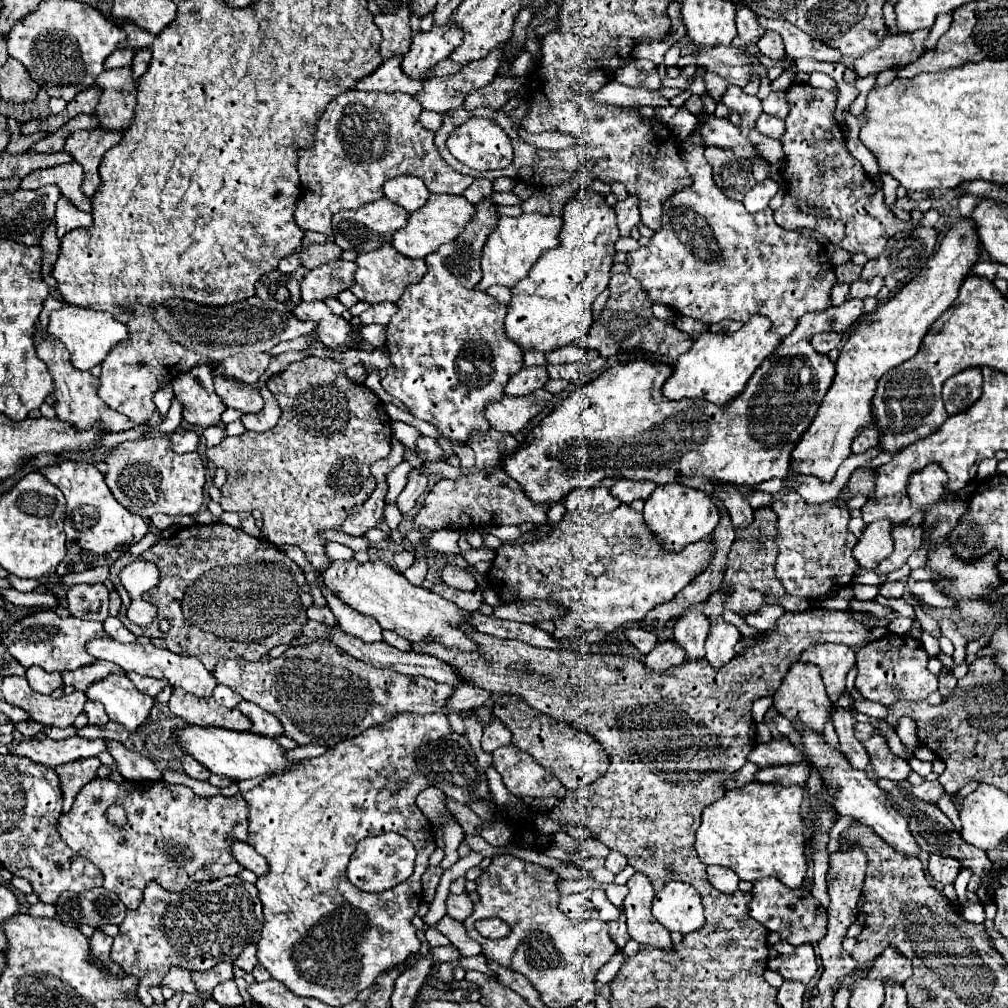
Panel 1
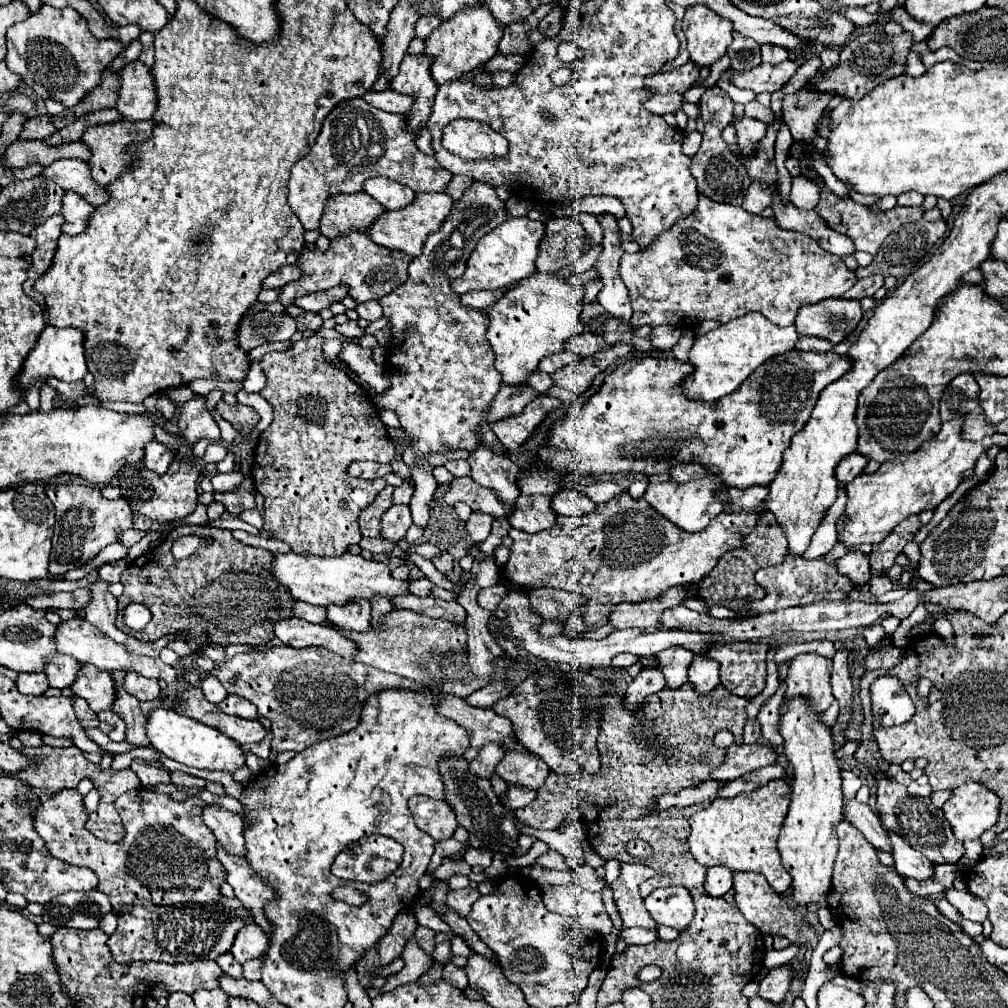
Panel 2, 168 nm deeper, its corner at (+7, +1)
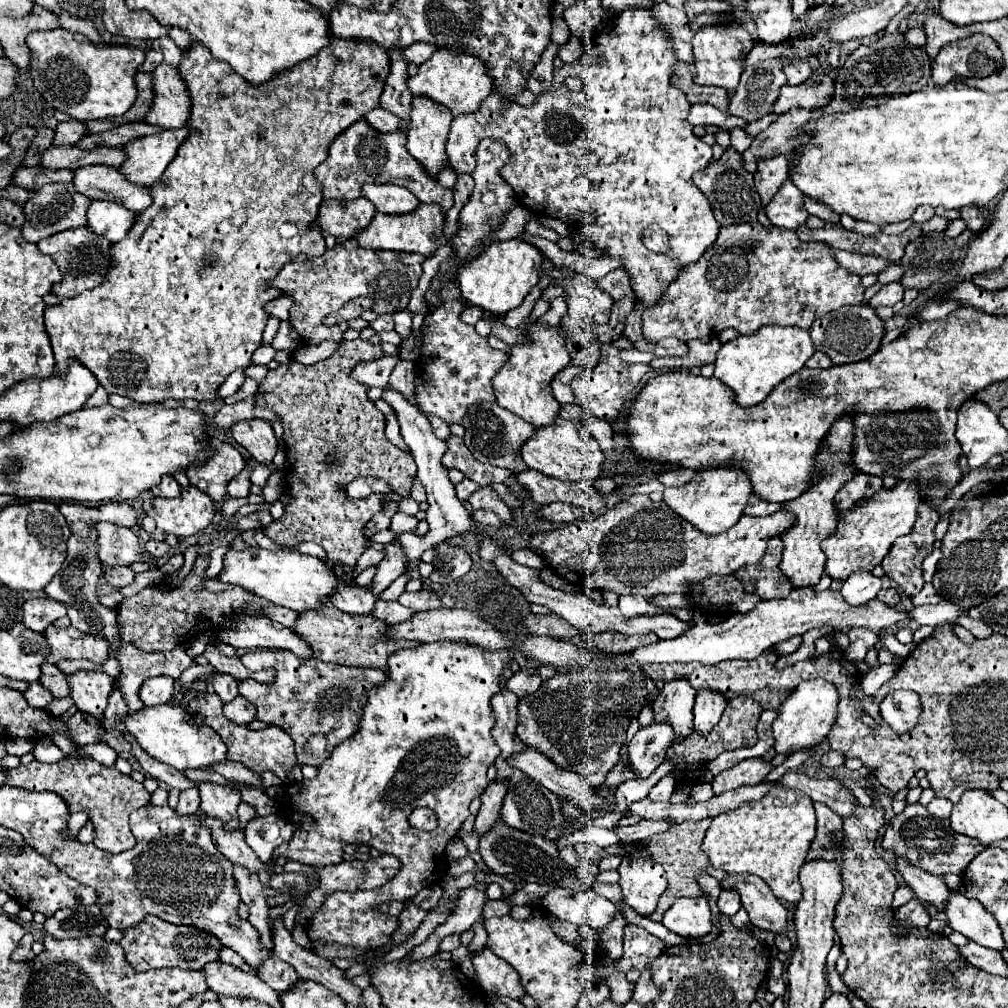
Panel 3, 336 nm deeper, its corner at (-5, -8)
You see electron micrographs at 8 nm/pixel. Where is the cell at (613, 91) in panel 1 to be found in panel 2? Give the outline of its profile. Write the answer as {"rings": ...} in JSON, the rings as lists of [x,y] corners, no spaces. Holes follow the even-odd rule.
{"rings":[[[653,94],[647,102],[643,102],[643,108],[647,108],[651,114],[667,114],[675,112],[681,102],[681,94]]]}

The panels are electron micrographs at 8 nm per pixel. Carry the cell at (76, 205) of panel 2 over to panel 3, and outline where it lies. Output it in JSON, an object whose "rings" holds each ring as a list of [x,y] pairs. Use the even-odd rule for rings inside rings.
{"rings":[[[93,201],[89,211],[87,211],[87,225],[93,229],[93,233],[107,237],[111,243],[117,243],[125,239],[127,231],[135,223],[133,211],[127,211],[121,203],[111,203],[111,201]]]}

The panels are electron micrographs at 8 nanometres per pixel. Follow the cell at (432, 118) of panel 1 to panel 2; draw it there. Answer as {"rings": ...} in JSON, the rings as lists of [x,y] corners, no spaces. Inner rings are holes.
{"rings":[[[421,126],[421,128],[417,130],[417,138],[415,138],[415,142],[417,142],[417,148],[419,148],[421,152],[425,152],[425,154],[433,154],[433,150],[431,150],[431,134],[429,134],[427,126]]]}

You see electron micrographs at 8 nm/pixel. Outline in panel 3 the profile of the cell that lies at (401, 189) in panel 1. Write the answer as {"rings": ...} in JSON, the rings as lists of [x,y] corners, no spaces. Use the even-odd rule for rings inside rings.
{"rings":[[[363,185],[361,197],[369,199],[377,211],[389,215],[411,213],[419,205],[415,195],[399,185]]]}

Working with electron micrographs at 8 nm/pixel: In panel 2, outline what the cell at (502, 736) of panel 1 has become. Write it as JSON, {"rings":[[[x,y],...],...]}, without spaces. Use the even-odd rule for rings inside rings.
{"rings":[[[491,742],[491,746],[481,746],[477,758],[469,764],[469,770],[479,778],[489,778],[489,774],[495,770],[495,766],[503,758],[503,754],[505,754],[503,746],[493,746],[493,742]]]}

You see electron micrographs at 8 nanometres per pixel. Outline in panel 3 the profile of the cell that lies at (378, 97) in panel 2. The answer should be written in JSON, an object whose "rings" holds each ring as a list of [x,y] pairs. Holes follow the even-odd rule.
{"rings":[[[377,107],[375,111],[369,111],[363,119],[367,121],[369,127],[373,127],[379,133],[391,133],[391,131],[395,131],[401,125],[401,119],[399,117],[391,115],[389,111],[385,111],[381,107]]]}

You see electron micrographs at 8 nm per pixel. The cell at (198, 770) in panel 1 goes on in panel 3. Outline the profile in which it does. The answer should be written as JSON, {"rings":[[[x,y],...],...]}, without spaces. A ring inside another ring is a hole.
{"rings":[[[187,789],[179,795],[179,805],[175,809],[177,815],[193,815],[193,811],[199,809],[199,789]]]}

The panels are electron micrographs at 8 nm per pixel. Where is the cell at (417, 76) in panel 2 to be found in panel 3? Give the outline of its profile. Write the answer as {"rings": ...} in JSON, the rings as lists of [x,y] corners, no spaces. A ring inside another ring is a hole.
{"rings":[[[415,97],[411,109],[411,127],[407,131],[407,151],[423,165],[429,177],[449,167],[445,143],[453,115],[447,107],[427,97]]]}

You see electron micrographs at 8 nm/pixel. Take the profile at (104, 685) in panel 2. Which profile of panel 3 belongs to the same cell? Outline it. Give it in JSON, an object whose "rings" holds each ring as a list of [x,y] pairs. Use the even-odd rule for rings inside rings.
{"rings":[[[77,671],[67,675],[71,699],[75,707],[93,717],[103,717],[107,697],[113,689],[113,677],[99,671]]]}

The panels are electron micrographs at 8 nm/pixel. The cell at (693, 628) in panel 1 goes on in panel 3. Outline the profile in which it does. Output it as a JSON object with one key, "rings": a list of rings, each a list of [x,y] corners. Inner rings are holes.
{"rings":[[[685,679],[665,683],[663,691],[657,695],[653,703],[655,721],[669,723],[675,731],[675,737],[671,739],[669,745],[693,733],[693,703],[695,703],[695,689]]]}

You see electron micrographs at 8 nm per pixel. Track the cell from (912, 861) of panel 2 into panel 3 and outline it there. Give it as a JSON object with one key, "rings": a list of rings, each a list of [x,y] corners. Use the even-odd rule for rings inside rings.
{"rings":[[[951,891],[945,915],[949,919],[949,927],[965,935],[969,941],[975,941],[999,953],[1007,949],[1001,937],[1001,929],[995,923],[995,917],[989,911],[985,911],[979,901],[967,899],[965,895]]]}

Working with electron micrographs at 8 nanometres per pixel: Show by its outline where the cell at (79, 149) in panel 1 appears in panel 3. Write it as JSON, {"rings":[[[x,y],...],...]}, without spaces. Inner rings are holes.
{"rings":[[[183,127],[135,139],[123,147],[123,151],[127,153],[127,161],[119,169],[131,183],[151,187],[155,181],[161,179],[165,167],[173,161],[187,135],[189,129]]]}

